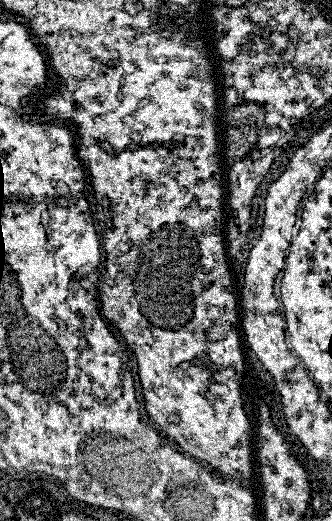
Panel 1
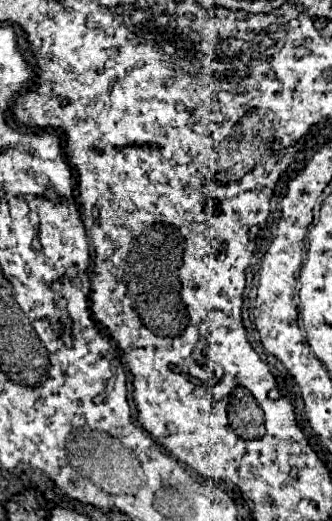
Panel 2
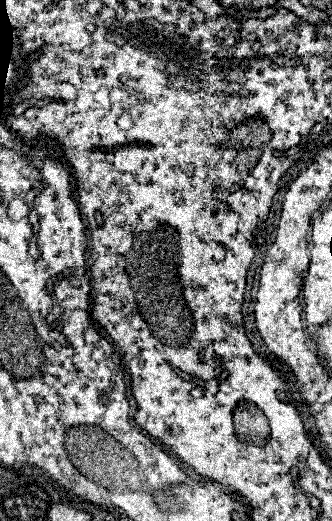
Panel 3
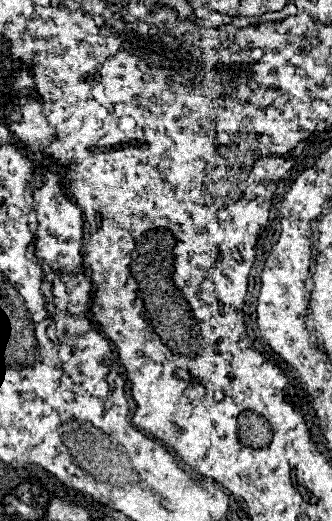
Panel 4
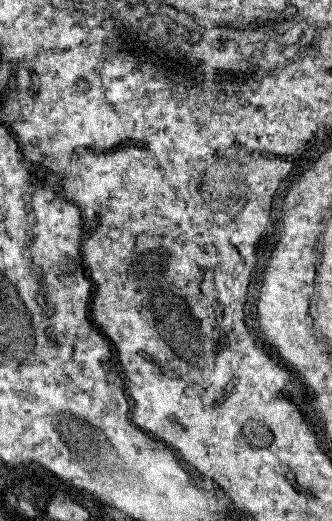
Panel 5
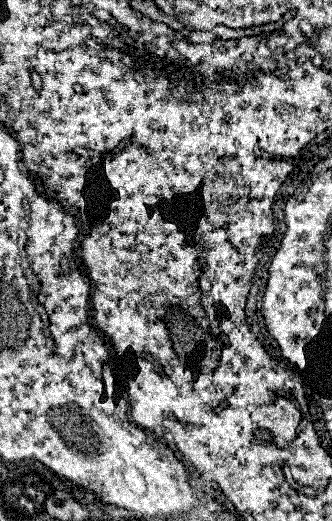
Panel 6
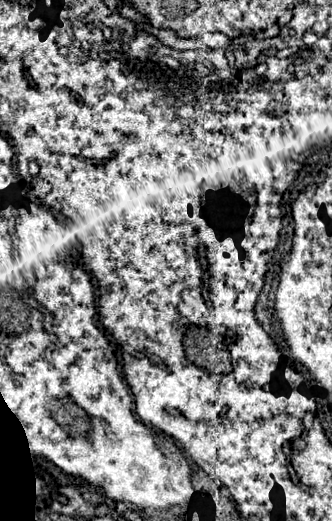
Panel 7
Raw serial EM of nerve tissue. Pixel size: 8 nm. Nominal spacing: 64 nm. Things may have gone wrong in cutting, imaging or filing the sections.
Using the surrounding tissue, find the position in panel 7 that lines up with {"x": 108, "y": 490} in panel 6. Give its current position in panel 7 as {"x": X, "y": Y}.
{"x": 114, "y": 488}

